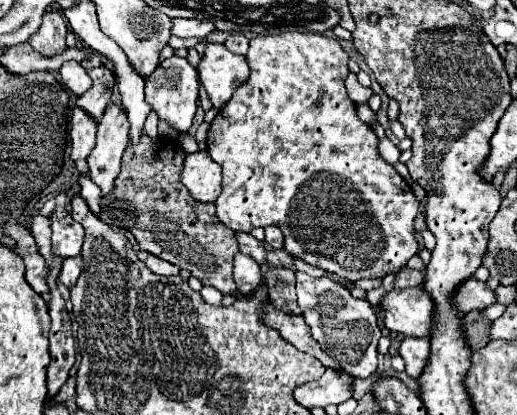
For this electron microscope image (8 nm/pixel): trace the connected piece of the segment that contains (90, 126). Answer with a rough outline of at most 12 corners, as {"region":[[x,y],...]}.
{"region":[[75,107],[71,159],[85,159],[95,147],[97,123]]}

